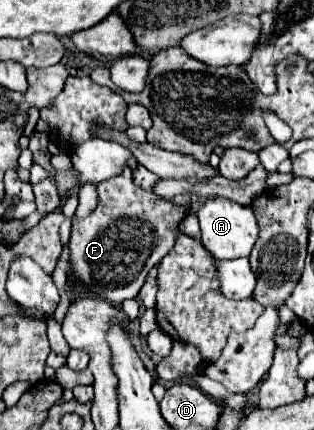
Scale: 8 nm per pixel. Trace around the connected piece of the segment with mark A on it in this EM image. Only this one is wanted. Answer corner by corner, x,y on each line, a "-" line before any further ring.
208,199
196,213
200,221
200,241
208,253
212,253
214,259
236,259
236,257
248,257
252,251
252,245
256,243
258,235
258,223
254,219
254,213
250,207
238,205
230,199

